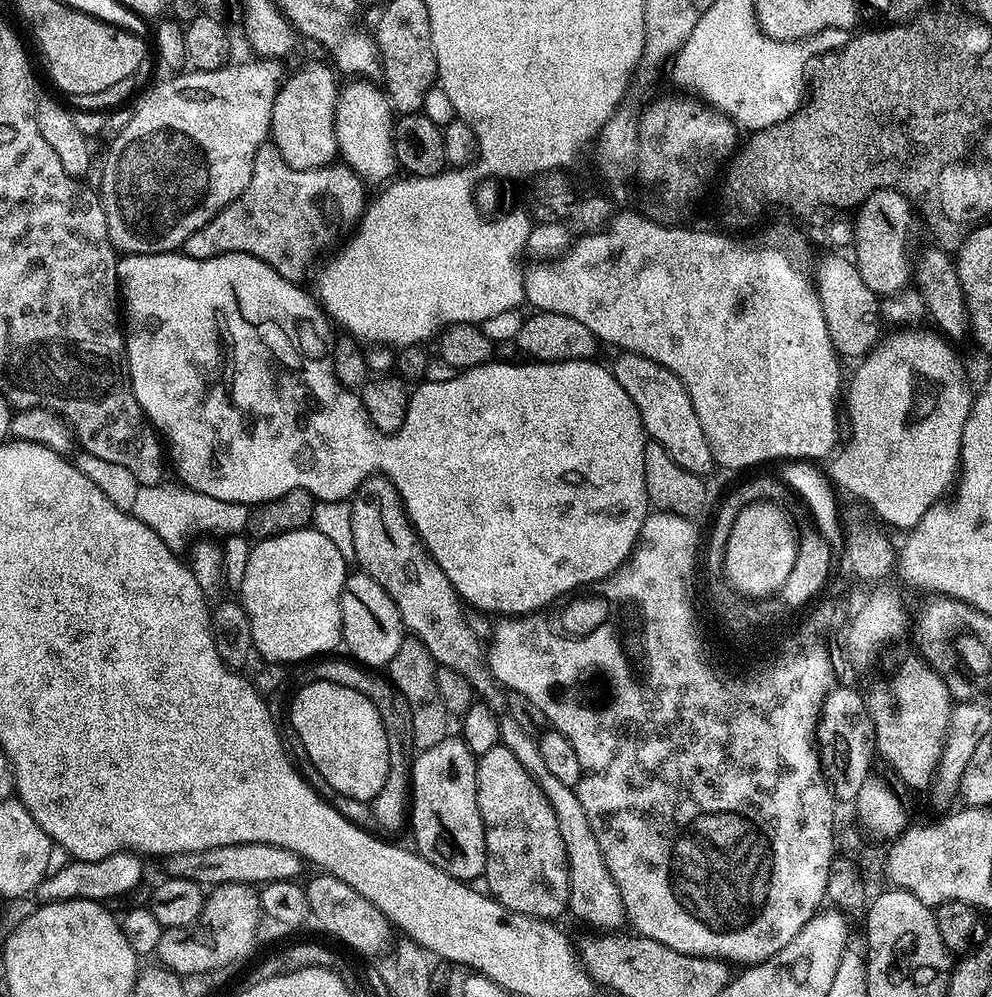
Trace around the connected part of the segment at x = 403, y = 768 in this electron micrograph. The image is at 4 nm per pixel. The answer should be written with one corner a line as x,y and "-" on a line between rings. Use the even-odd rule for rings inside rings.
324,658
313,663
311,675
317,680
334,682
338,686
350,686
350,690
358,690
358,694
366,694
366,698
370,698
370,702
374,702
374,706
384,723
384,729
388,731
390,774
386,778
386,786
382,786
380,793
370,801
370,808
372,808
372,816
376,819
378,827
385,828
388,832
396,832
403,824
405,827
410,816
410,781
414,759
410,702
406,702
406,698
402,698
402,694
393,686
392,681
383,675
377,674
348,658
345,660
332,659
336,658

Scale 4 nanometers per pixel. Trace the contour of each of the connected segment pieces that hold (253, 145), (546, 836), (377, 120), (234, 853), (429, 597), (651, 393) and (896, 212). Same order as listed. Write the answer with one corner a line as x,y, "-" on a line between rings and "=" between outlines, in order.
252,58
249,64
229,62
223,68
209,72
188,70
183,74
173,75
176,76
173,80
164,80
161,84
153,83
135,101
134,118
127,124
126,130
122,130
122,134
115,136
107,145
108,157
104,160
104,173
100,176
100,184
98,183
100,201
106,210
106,226
110,230
112,244
121,253
150,254
151,252
170,252
179,249
186,242
186,238
194,234
194,230
202,230
202,226
206,226
206,222
210,222
214,214
218,214
226,205
234,202
234,198
238,198
238,194
242,194
242,190
250,186
250,174
254,170
254,154
258,154
258,146
269,139
274,98
282,83
280,68
276,64
279,63
270,58
=
496,744
494,750
486,750
486,754
477,759
476,801
482,814
486,838
486,866
483,876
490,882
487,895
518,914
526,914
539,920
559,921
559,916
563,912
567,913
569,907
568,859
562,833
558,831
558,818
554,818
554,810
538,782
525,770
522,762
518,762
518,758
514,758
514,754
506,750
504,744
=
348,82
348,85
341,87
338,92
338,99
336,101
336,147
339,155
343,158
343,161
348,164
349,167
355,169
360,173
361,177
369,178
368,176
376,176
381,172
382,175
391,177
392,171
397,171
398,165
396,163
396,155
394,154
394,146
392,145
392,125
394,123
394,109
385,93
381,91
379,87
371,88
373,86
368,82
=
246,842
234,846
214,846
210,850
190,850
179,852
167,861
168,876
193,880
201,886
218,884
247,884
259,886
275,880
296,880
304,872
304,856
292,849
267,844
266,842
=
377,474
364,480
350,497
354,522
355,563
390,594
400,611
400,621
415,639
430,650
437,665
455,670
470,682
473,693
483,703
500,710
506,704
505,689
488,668
486,648
481,637
468,624
465,605
454,590
450,578
420,541
416,527
408,520
398,490
=
621,351
616,361
610,364
614,378
622,385
622,390
630,394
634,406
638,406
638,414
642,414
642,426
647,439
653,444
660,444
682,470
690,470
696,476
707,477
707,472
714,468
712,447
702,430
702,422
698,422
698,414
694,414
694,406
690,402
690,394
682,386
682,382
666,366
654,362
645,356
633,352
=
880,188
874,194
870,194
864,199
863,204
858,209
860,221
855,221
854,263
858,271
862,274
862,282
870,286
876,295
885,298
893,297
909,287
908,279
914,276
914,260
912,264
912,252
908,249
908,243
912,240
912,216
914,220
914,209
912,203
902,194
898,194
889,188

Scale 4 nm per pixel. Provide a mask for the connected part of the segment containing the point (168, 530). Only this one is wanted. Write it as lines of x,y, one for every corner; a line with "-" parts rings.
169,480
150,487
138,486
135,491
133,506
130,509
132,515
154,530
174,553
185,553
189,549
189,541
195,539
194,536
200,532
236,534
240,531
243,533
247,529
250,510
245,504
223,502
222,499
212,498
210,495

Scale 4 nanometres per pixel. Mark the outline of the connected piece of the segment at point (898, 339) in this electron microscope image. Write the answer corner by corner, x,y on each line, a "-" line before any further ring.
900,330
897,336
883,337
882,343
878,344
867,356
859,361
856,373
852,376
852,381
846,384
846,400
848,396
848,408
846,414
852,423
852,437
835,453
832,462
835,467
830,476
833,481
842,480
846,487
852,488
852,492
857,501
863,502
876,513
877,517
885,525
893,524
896,528
910,530
926,514
926,510
935,507
949,495
950,489
957,483
960,471
960,451
962,450
962,426
966,426
966,418
972,409
974,399
974,388
968,385
968,380
964,377
964,364
960,361
960,356
955,352
953,345
941,335
930,336
920,333
920,330

